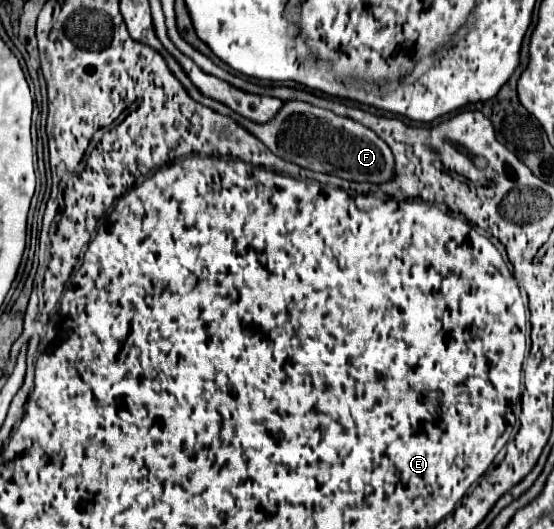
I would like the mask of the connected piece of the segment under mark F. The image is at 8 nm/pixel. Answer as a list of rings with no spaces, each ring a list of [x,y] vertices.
[[[206,95],[200,97],[200,103],[206,107],[212,107],[214,111],[220,111],[222,115],[230,115],[234,121],[238,121],[242,127],[246,127],[252,135],[256,135],[274,155],[282,157],[284,161],[292,161],[300,167],[338,175],[348,181],[372,181],[372,183],[386,183],[394,175],[394,159],[388,145],[376,137],[374,131],[364,127],[362,123],[332,113],[330,109],[322,109],[318,105],[290,99],[282,103],[282,109],[276,113],[274,119],[266,123],[254,123],[250,119],[244,119],[242,115],[236,115],[230,107],[224,103],[220,105],[216,99],[210,99]]]

